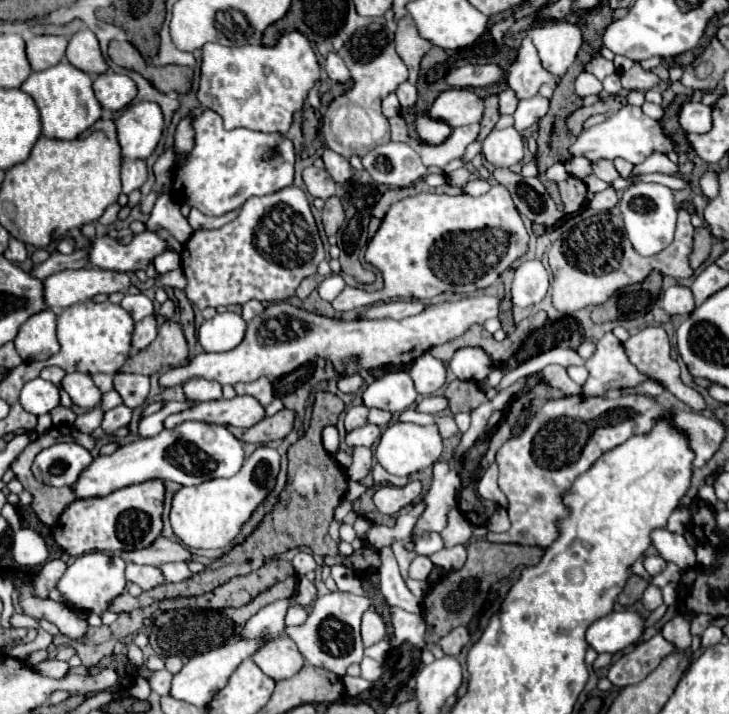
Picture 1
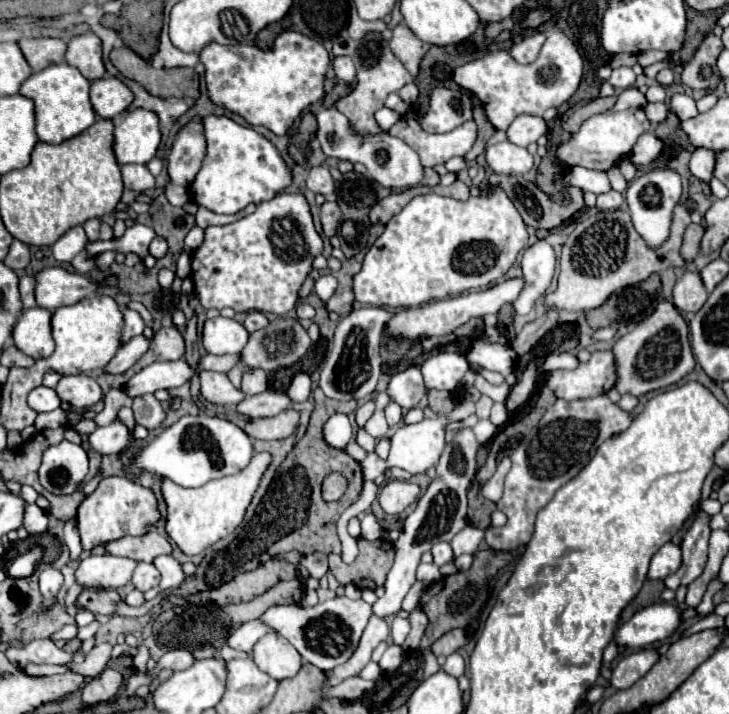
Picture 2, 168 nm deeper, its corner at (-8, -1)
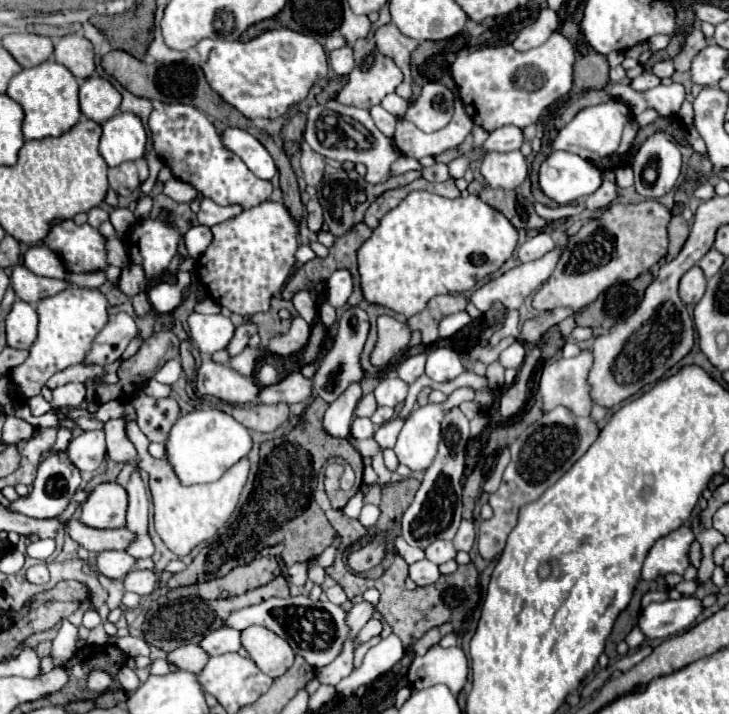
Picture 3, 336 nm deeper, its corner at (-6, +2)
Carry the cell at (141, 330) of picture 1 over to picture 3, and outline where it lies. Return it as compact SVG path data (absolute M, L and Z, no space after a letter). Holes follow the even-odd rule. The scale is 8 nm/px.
M86 363L86 365L72 365L60 373L54 373L50 377L50 381L46 383L50 389L56 389L58 385L70 383L70 381L80 381L86 383L92 377L104 377L106 375L106 367L104 365L96 365L96 363Z

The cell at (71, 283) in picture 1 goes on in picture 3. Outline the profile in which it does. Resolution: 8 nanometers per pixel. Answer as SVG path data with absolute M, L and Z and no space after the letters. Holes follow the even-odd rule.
M16 265L12 271L12 287L18 295L18 299L36 305L38 301L52 297L60 291L64 291L70 283L64 279L52 279L52 277L40 277L28 271L24 265Z

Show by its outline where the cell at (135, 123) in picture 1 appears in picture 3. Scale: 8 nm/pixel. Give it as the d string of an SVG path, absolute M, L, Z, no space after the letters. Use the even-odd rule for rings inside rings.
M116 113L112 119L102 123L100 155L110 167L124 161L136 161L146 153L148 135L134 113Z

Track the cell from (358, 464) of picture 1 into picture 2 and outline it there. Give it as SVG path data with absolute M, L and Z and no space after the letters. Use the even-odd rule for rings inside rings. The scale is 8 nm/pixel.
M358 428L356 442L358 442L366 452L374 452L374 448L376 448L376 438L372 438L364 428Z

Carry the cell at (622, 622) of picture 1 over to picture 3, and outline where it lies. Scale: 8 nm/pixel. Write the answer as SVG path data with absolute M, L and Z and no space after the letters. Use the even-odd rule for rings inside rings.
M694 597L650 603L642 609L638 617L638 627L646 639L668 639L670 635L692 627L700 613L702 605Z

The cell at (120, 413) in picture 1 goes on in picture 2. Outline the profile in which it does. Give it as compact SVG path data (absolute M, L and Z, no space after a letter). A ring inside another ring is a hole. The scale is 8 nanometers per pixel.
M120 420L112 422L110 426L96 428L88 436L88 446L90 446L90 450L94 450L100 456L118 454L120 450L124 450L128 446L128 428Z

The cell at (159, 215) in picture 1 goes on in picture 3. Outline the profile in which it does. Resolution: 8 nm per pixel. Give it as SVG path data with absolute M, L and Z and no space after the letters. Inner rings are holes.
M62 221L52 225L48 237L44 239L52 251L56 251L66 269L72 273L106 269L106 237L86 225L76 225L74 221Z

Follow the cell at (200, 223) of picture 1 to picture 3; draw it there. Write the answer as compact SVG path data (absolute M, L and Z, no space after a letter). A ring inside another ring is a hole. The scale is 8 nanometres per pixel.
M202 199L200 201L200 211L198 211L198 223L212 227L222 221L228 221L236 215L240 215L244 209L240 205L218 205L212 199Z

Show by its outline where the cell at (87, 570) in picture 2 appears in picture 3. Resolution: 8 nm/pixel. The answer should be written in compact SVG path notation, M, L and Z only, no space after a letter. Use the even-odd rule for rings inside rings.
M102 551L96 555L96 569L100 575L110 579L124 579L124 575L134 567L136 559L126 551Z

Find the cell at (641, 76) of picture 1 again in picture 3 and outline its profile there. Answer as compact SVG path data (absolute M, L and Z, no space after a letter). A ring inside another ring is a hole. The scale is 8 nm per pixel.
M666 59L666 61L656 63L656 65L652 67L652 71L654 71L654 75L660 77L660 79L664 79L664 77L672 77L672 73L674 73L674 65L672 65L670 59Z

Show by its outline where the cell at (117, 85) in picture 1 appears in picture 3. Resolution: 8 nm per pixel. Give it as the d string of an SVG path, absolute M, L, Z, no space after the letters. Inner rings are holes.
M90 77L80 85L80 109L96 123L104 123L114 117L120 109L120 103L122 95L104 77Z

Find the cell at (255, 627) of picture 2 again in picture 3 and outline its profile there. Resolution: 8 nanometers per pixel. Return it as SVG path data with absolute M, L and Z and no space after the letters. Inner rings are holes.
M222 627L212 631L208 637L202 639L200 643L210 655L222 655L222 653L230 653L230 651L238 651L242 647L240 641L240 631L232 629L232 627Z

